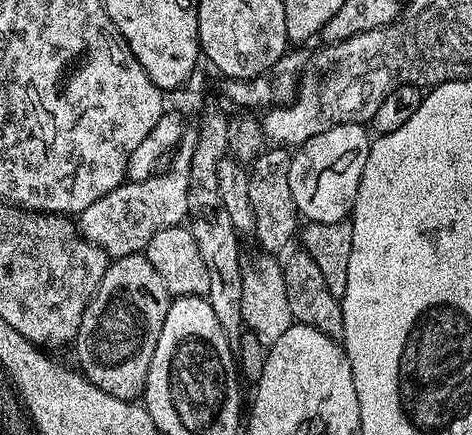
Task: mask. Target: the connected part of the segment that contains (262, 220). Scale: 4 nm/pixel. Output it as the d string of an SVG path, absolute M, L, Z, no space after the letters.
M266 148L249 167L250 183L248 184L248 200L250 212L254 216L252 233L258 237L263 251L276 254L285 251L290 241L295 241L300 230L300 215L296 208L296 200L292 200L292 188L288 184L288 172L292 154L286 148Z

